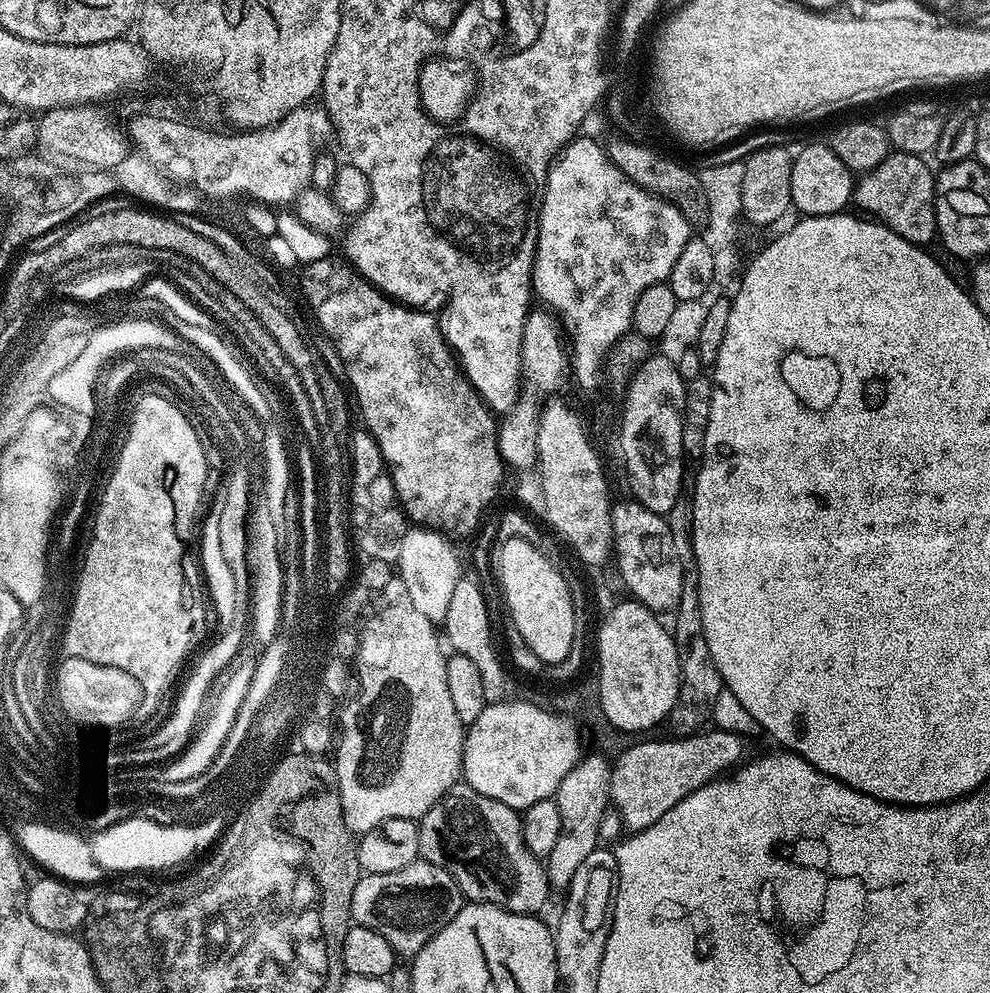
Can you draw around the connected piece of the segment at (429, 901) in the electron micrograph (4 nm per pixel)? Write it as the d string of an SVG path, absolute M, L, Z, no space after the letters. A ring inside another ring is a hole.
M418 858L410 866L402 866L402 870L390 870L390 874L361 875L352 895L352 920L370 930L378 930L390 942L397 957L414 958L465 903L460 887L446 870Z

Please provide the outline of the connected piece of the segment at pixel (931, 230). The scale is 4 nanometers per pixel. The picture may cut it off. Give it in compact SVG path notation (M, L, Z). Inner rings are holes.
M893 151L874 170L863 173L854 184L854 204L855 207L861 208L861 210L859 209L861 213L885 224L890 230L894 230L899 236L909 240L911 244L921 246L928 246L928 243L931 240L935 241L938 236L936 230L936 176L928 169L926 161L924 156Z

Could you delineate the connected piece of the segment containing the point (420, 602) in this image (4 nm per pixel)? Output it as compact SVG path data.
M422 527L412 528L405 534L398 561L398 574L414 606L435 624L443 623L447 610L453 607L451 595L462 578L458 556L450 544L451 541L441 533Z

